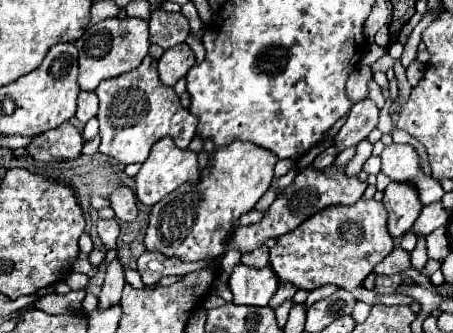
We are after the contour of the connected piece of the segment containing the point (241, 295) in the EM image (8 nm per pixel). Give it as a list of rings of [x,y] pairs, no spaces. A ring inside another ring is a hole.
[[[238,264],[228,280],[228,288],[234,294],[234,304],[248,304],[248,306],[268,306],[270,296],[278,290],[280,282],[274,276],[272,268],[250,268]]]

